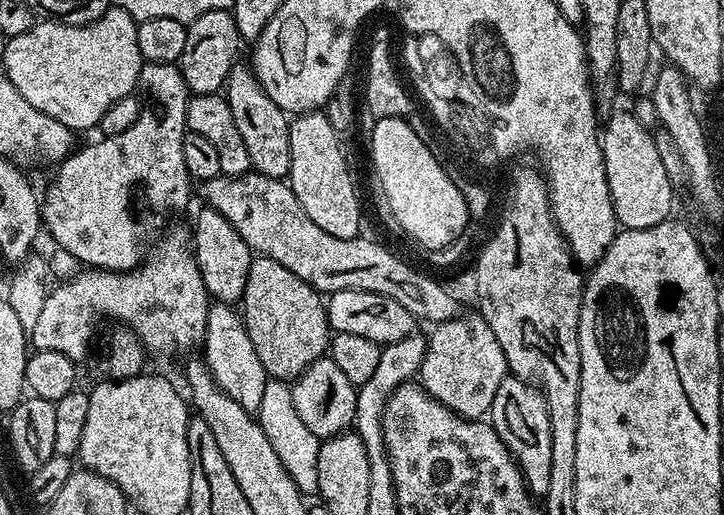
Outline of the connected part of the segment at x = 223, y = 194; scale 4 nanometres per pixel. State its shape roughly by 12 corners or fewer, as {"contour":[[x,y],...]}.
{"contour":[[255,170],[199,185],[255,255],[319,293],[362,286],[362,238]]}

